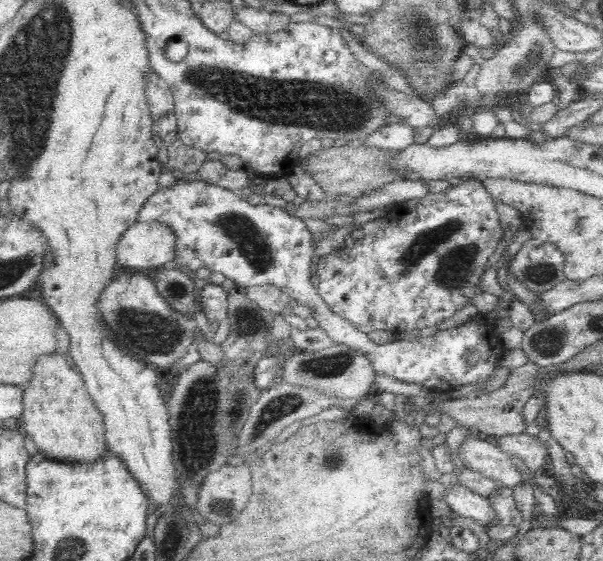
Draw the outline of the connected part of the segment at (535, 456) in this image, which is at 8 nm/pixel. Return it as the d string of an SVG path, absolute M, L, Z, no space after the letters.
M521 433L503 437L489 437L489 442L497 444L509 456L516 459L526 470L537 472L547 462L549 449L547 443L538 436Z

